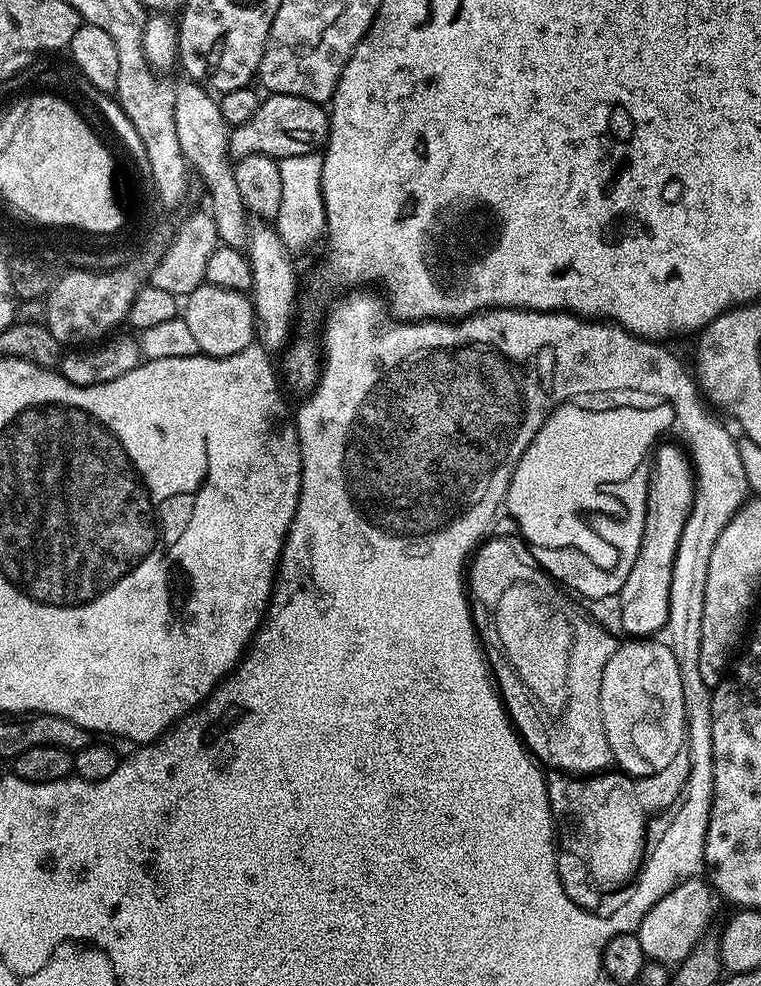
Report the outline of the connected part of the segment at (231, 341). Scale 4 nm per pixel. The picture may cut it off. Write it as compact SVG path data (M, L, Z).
M202 283L185 299L182 317L193 335L198 352L205 356L216 359L235 358L255 341L255 312L252 301L245 293L237 290Z

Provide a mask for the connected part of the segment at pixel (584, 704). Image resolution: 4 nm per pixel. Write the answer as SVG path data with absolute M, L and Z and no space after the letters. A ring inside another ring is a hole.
M491 538L485 539L471 557L466 588L470 593L472 623L476 625L486 663L523 743L545 769L557 768L560 772L588 777L603 773L600 771L609 764L609 755L594 752L580 740L604 738L599 712L602 681L572 680L560 668L606 668L617 650L618 640L568 604L567 598L555 588L557 585L535 563L525 560L506 541ZM500 656L524 660L524 664L532 656L540 656L540 660L552 656L552 664L560 664L560 668L556 672L544 672L544 668L532 672L532 668L516 668L516 664L500 668Z

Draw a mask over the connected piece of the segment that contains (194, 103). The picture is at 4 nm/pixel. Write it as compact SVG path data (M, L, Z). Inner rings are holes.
M188 86L176 92L175 104L175 133L178 138L180 155L184 157L185 163L194 173L198 172L205 180L205 186L212 190L208 196L209 216L215 222L216 229L220 234L221 241L227 246L242 248L247 245L246 211L238 195L235 171L230 159L230 132L225 120L222 118L219 103L203 88Z

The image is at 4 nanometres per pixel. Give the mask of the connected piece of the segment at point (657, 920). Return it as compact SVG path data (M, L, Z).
M693 878L675 887L647 912L641 924L637 925L636 935L645 959L676 966L683 963L697 949L697 943L708 926L710 898L712 899L709 885L701 880Z

